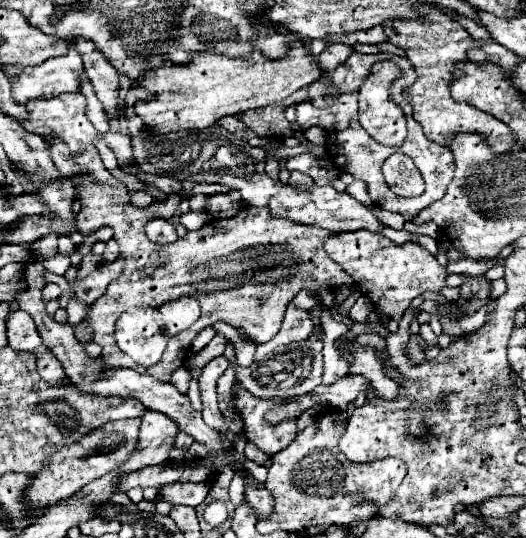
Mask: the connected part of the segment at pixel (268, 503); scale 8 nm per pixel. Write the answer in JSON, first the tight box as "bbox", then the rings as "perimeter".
{"bbox":[244,485,274,517],"perimeter":[[[246,485],[244,491],[246,501],[258,511],[258,517],[268,517],[274,505],[274,498],[270,495],[268,489],[264,489],[262,485]]]}

